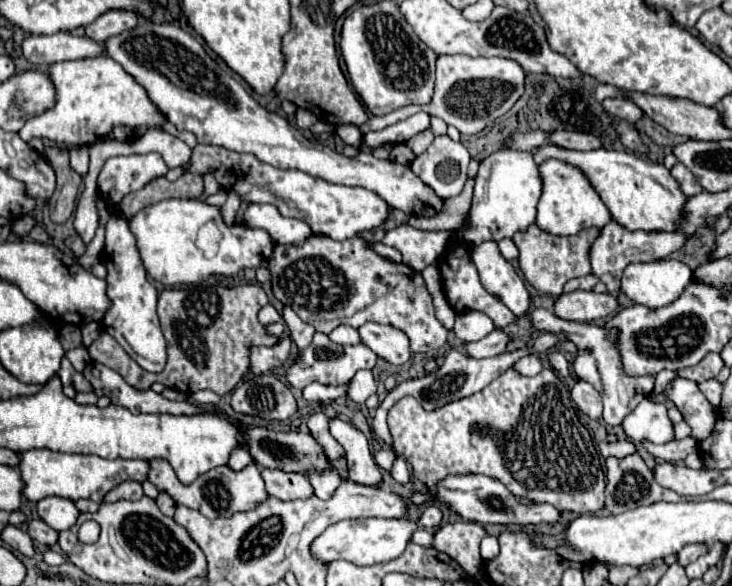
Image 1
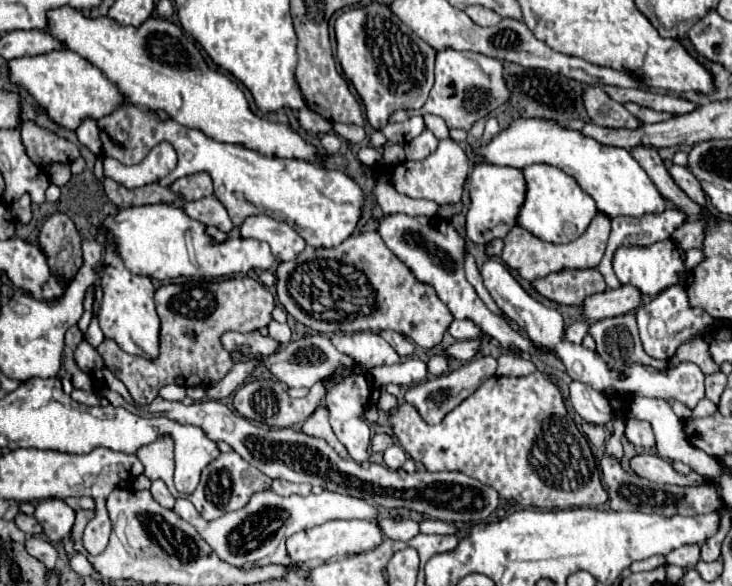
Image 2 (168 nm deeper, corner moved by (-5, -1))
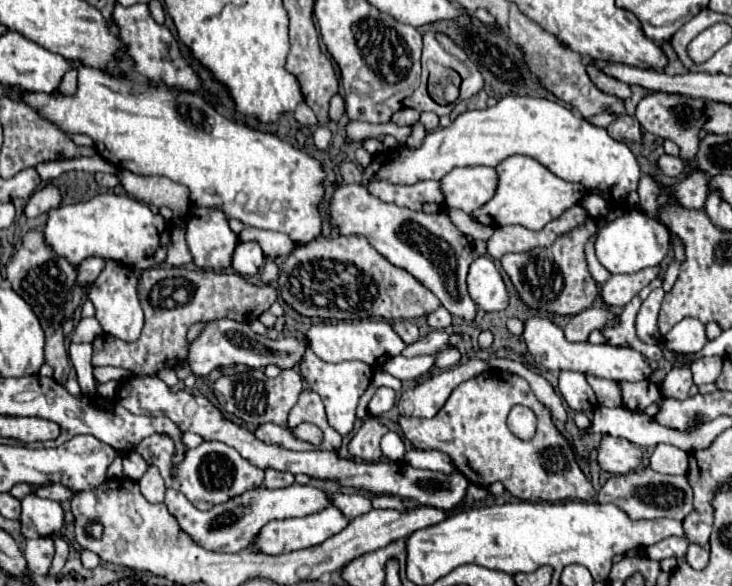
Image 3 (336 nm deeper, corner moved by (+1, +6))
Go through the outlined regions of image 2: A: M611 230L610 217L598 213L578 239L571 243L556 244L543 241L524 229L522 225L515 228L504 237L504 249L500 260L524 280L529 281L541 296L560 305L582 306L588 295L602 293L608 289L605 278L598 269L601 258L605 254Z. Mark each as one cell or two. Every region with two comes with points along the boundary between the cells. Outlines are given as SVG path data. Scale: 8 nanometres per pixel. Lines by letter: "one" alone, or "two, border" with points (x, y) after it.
A: two, border (595, 268), (564, 268), (561, 271), (542, 276), (531, 283)

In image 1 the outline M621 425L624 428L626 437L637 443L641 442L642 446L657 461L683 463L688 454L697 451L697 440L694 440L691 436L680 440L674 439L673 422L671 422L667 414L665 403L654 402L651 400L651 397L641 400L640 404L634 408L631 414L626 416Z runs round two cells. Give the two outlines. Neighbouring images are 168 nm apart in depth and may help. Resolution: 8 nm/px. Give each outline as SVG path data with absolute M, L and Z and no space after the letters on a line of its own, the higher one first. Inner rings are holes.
M651 397L641 400L621 425L626 437L637 443L644 439L656 444L675 440L673 422L665 403L654 402Z
M691 436L665 444L656 444L644 439L641 444L657 461L683 463L688 454L697 451L697 440Z

